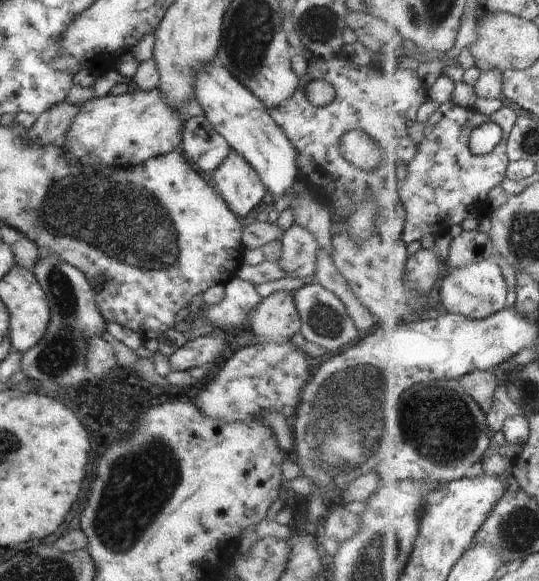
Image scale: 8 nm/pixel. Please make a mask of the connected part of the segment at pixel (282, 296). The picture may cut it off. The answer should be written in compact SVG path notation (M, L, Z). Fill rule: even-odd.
M274 292L255 307L250 322L258 343L283 344L300 333L301 320L291 294Z

